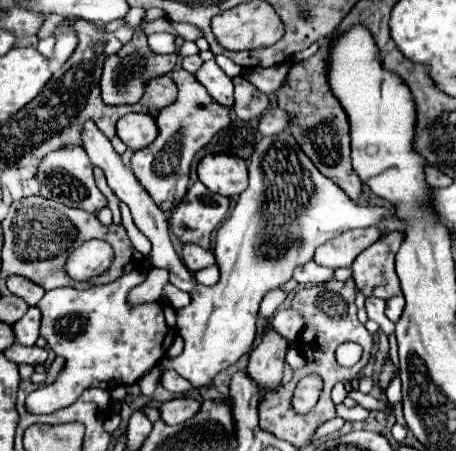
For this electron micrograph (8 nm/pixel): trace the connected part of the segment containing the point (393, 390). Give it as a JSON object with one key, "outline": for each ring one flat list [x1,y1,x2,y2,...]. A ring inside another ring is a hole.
{"outline":[[398,375,390,382,390,385,386,389,386,396,390,405,394,405,402,400,401,381]]}

